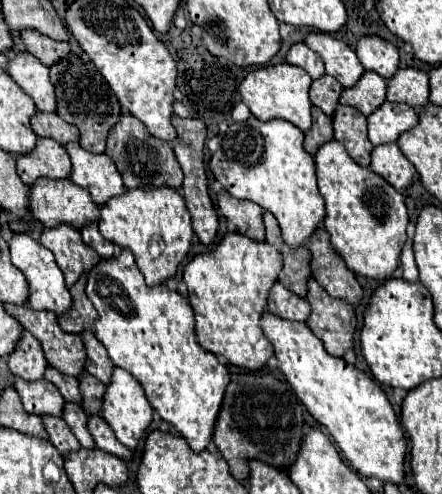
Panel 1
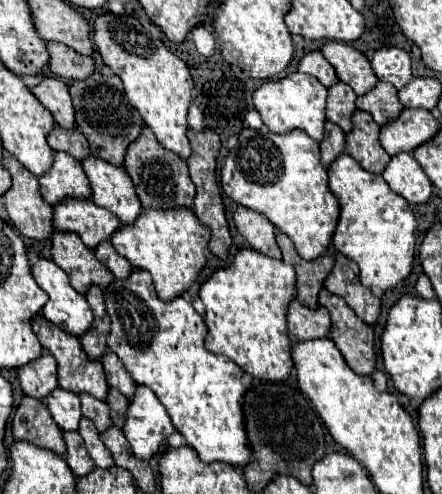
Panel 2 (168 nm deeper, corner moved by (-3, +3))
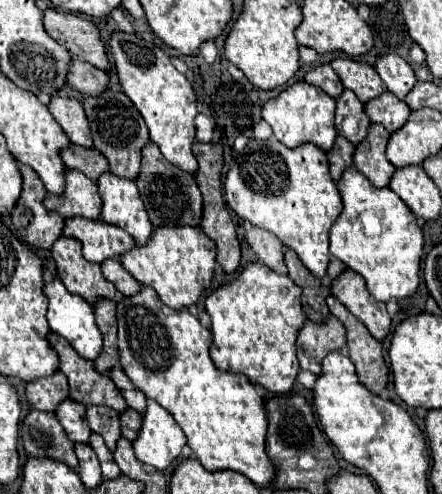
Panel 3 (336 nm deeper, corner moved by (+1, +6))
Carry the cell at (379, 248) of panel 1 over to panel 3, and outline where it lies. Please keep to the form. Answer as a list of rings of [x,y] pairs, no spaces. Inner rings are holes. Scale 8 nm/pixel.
[[[349,168],[337,184],[343,198],[343,212],[329,232],[331,254],[361,274],[373,298],[387,302],[391,298],[413,296],[419,288],[419,268],[423,258],[423,230],[413,212],[389,188],[375,188],[359,170]]]

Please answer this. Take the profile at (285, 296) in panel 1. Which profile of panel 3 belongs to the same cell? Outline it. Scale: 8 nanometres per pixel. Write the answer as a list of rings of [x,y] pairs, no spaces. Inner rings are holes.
[[[329,316],[323,324],[305,322],[303,330],[297,338],[297,356],[301,362],[301,370],[309,370],[315,376],[321,376],[321,362],[329,352],[339,352],[347,344],[345,326],[335,318]]]

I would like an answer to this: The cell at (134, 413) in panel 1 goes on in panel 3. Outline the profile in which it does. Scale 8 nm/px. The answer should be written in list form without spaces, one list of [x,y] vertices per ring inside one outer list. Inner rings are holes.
[[[149,398],[139,438],[133,442],[135,456],[141,462],[165,472],[181,456],[185,444],[185,434],[177,422],[165,408]]]

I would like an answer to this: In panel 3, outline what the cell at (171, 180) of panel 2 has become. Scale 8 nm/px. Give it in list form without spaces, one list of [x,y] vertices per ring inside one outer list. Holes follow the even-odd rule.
[[[147,144],[147,148],[143,148],[141,172],[135,184],[139,186],[141,200],[147,208],[147,214],[153,226],[193,226],[197,228],[201,224],[203,200],[201,200],[201,192],[195,182],[195,176],[175,168],[173,164],[167,164],[167,160],[163,160],[163,154],[159,152],[155,144]]]

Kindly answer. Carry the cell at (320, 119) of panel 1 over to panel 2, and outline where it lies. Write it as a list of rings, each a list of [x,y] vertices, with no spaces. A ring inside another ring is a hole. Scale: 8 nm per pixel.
[[[325,121],[325,137],[319,143],[323,167],[329,167],[329,163],[339,153],[343,153],[343,147],[345,147],[345,133],[341,131],[341,127],[335,125],[335,123],[331,123],[331,121]]]

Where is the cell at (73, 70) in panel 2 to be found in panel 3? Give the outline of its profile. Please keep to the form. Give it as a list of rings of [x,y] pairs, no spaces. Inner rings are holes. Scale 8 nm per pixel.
[[[73,60],[71,72],[69,72],[69,84],[75,86],[81,94],[99,96],[99,94],[103,94],[103,90],[107,90],[109,74],[91,66],[89,62]]]

